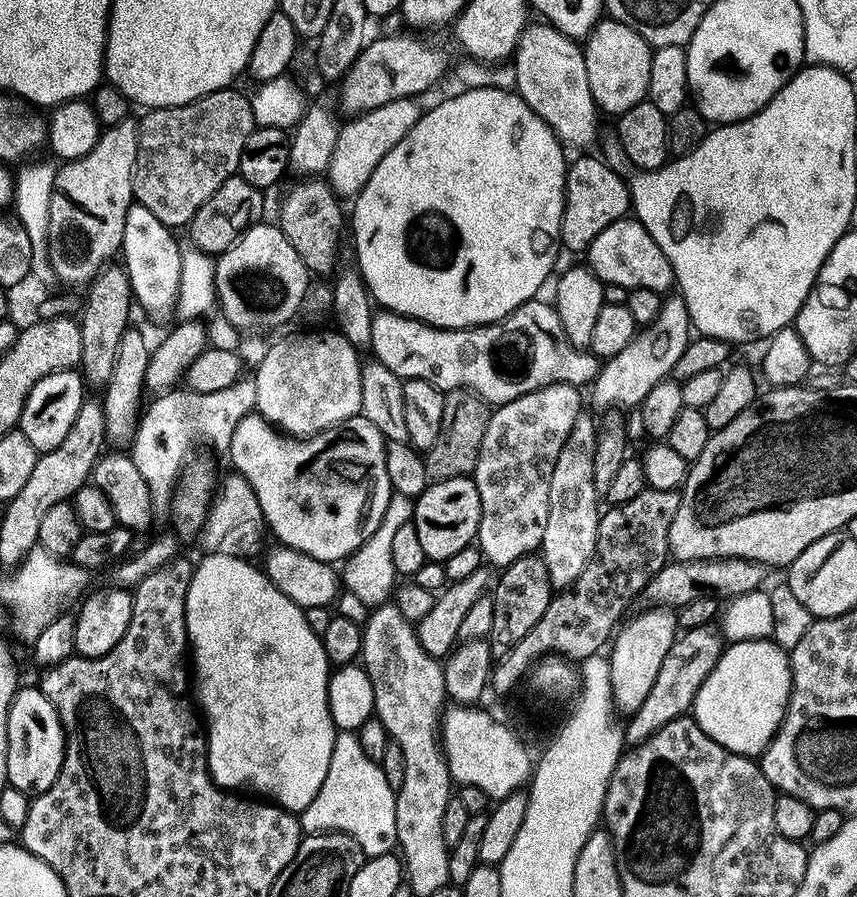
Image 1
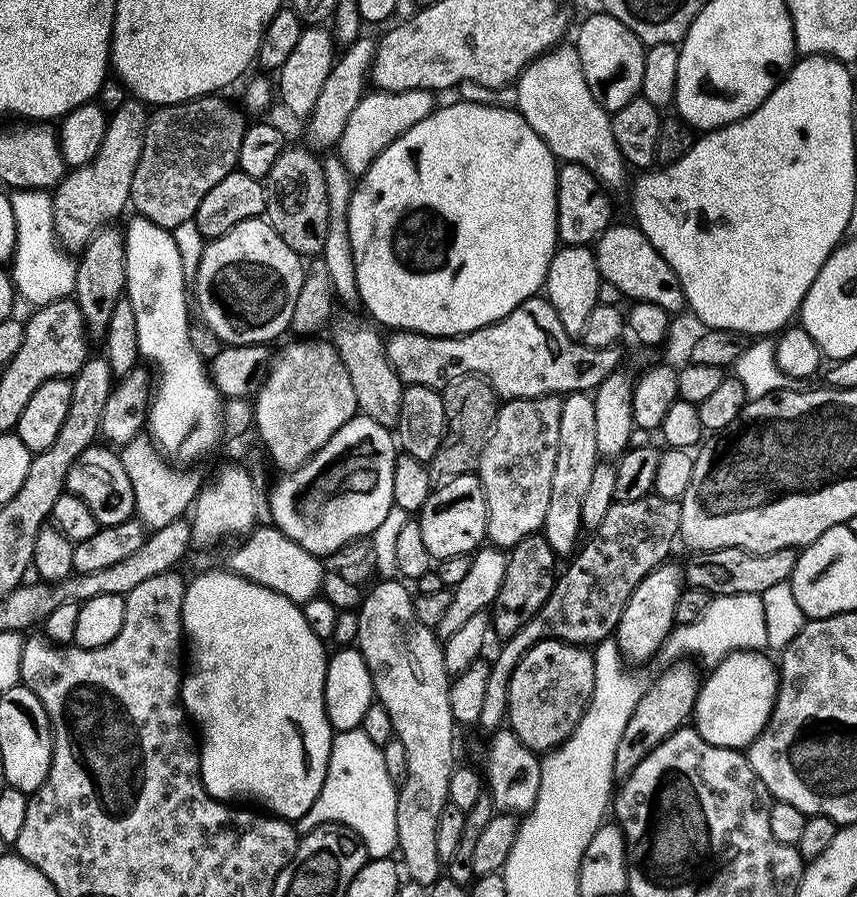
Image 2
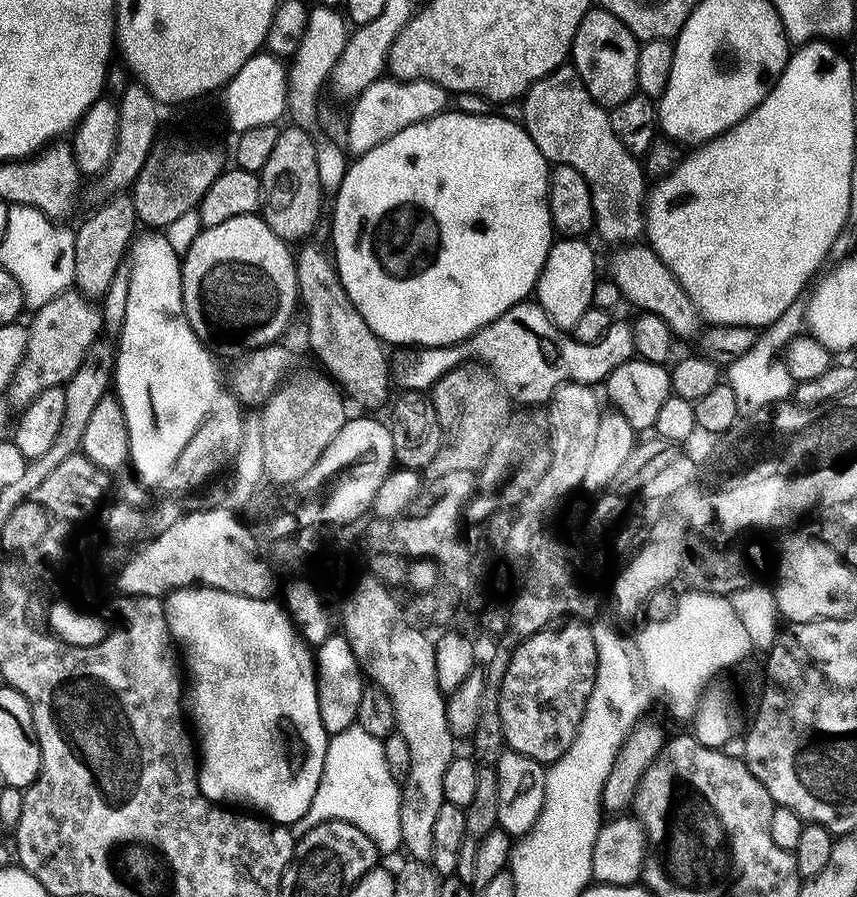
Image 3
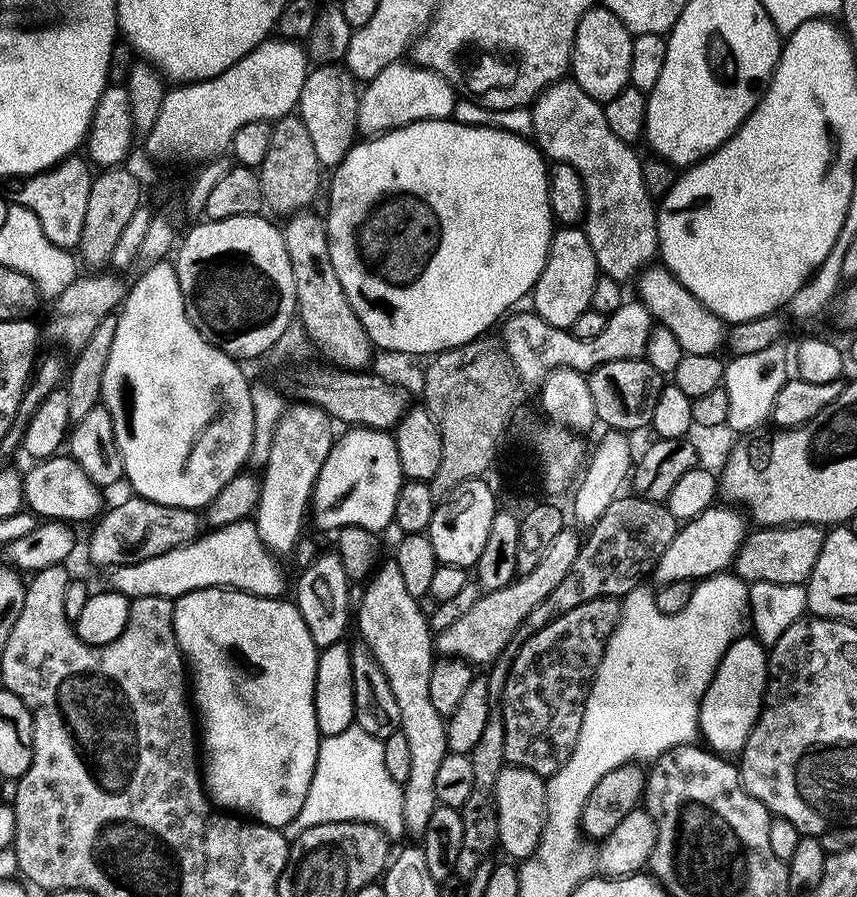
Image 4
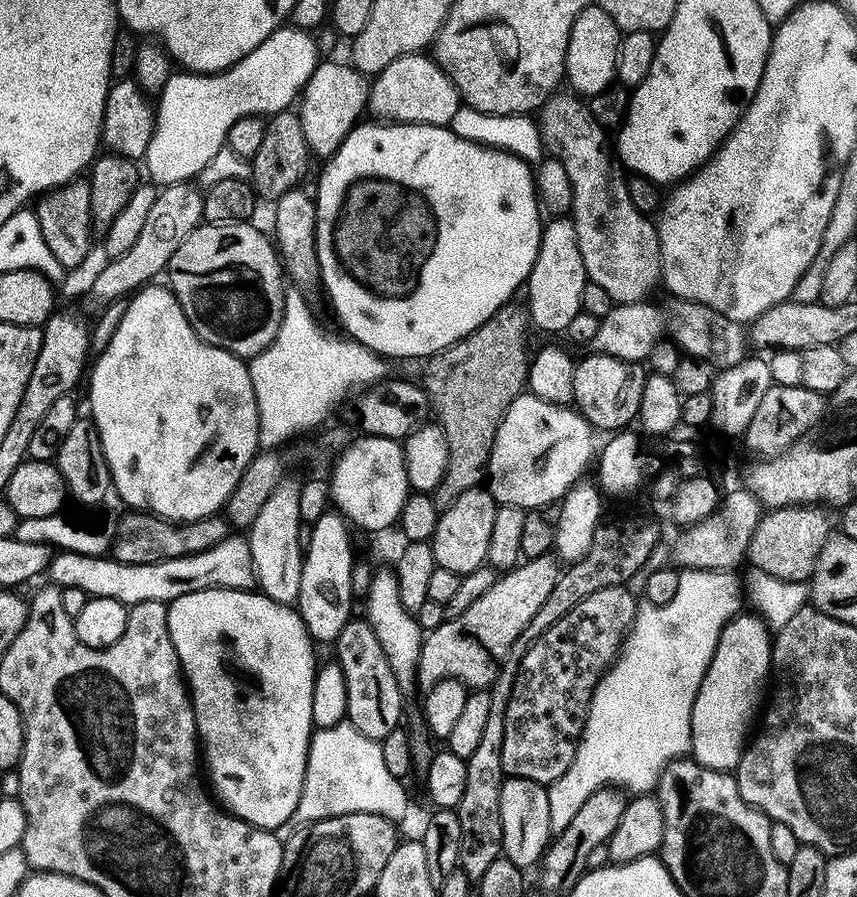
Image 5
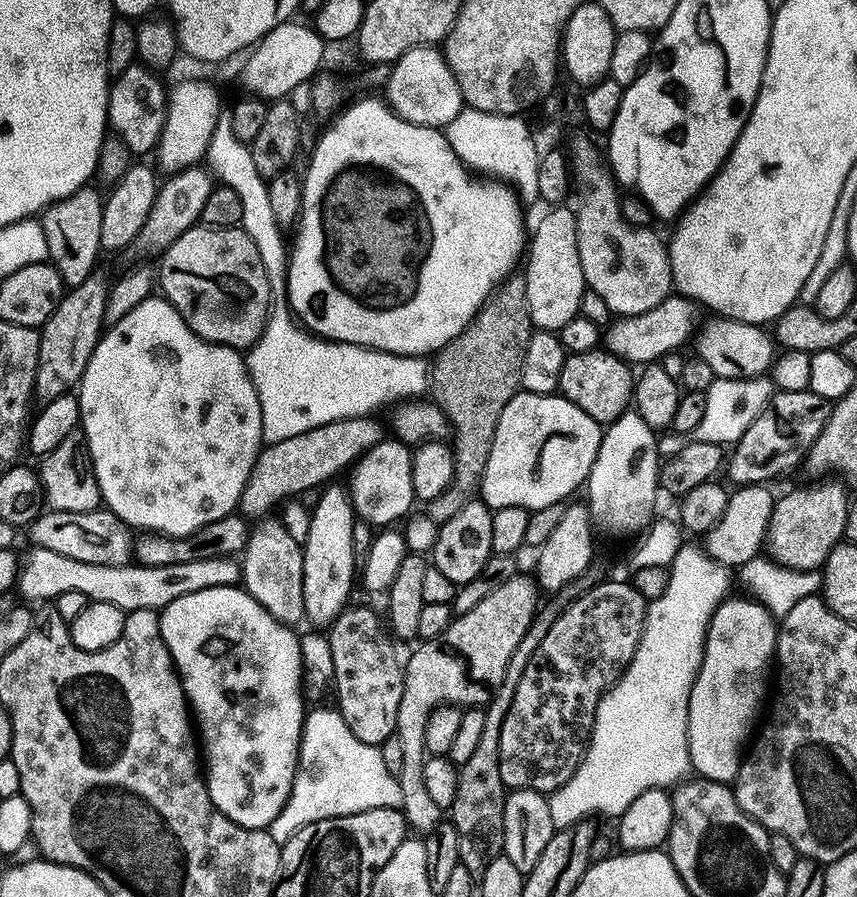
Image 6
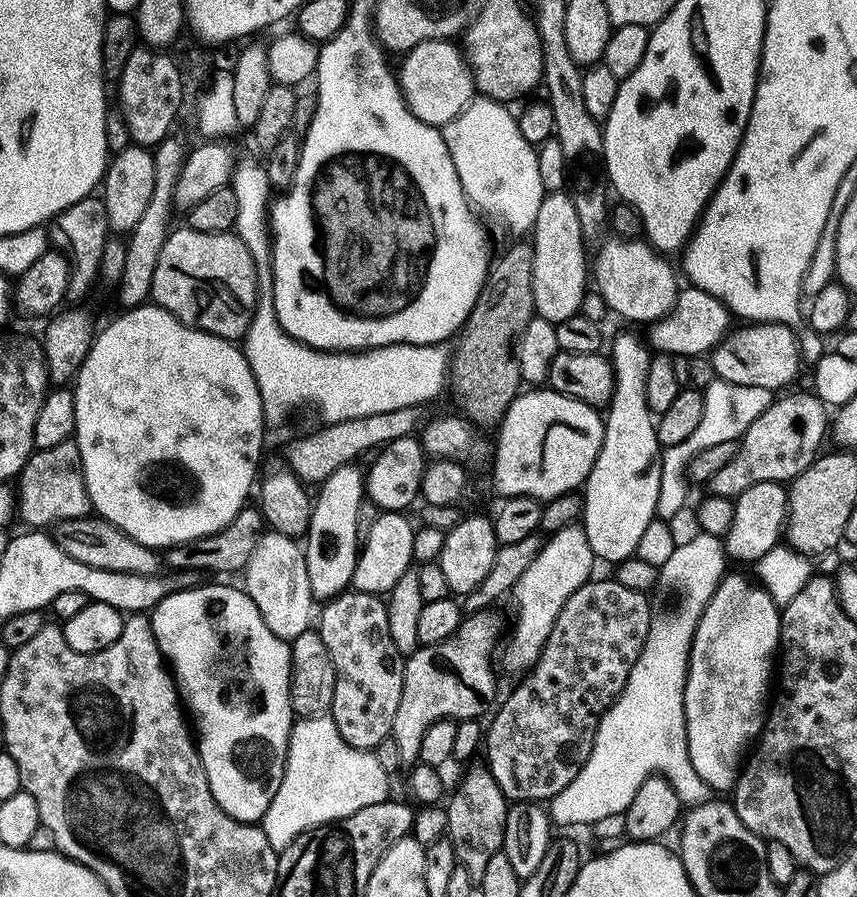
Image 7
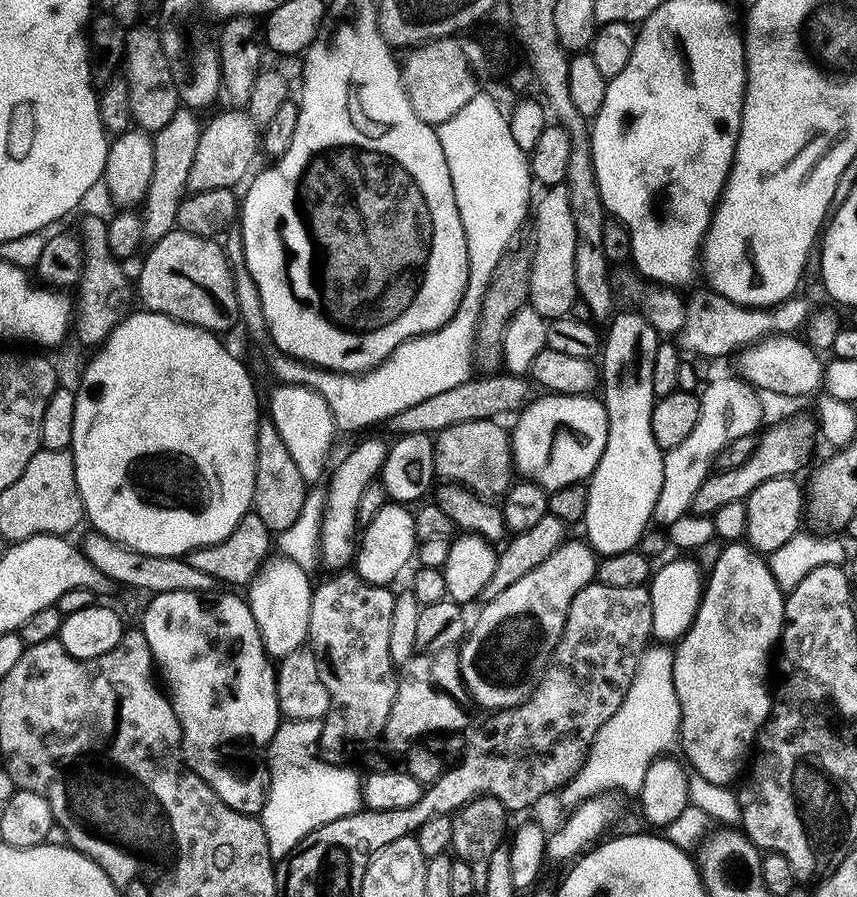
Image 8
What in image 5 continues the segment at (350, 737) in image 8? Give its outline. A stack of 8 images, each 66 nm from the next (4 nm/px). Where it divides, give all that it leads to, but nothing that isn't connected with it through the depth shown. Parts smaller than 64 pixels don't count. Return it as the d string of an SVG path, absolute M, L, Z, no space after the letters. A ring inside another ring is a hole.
M364 618L348 621L334 641L334 648L334 660L340 664L345 674L347 723L352 724L366 738L386 741L387 736L400 724L406 700L405 693L398 686L398 678L394 678L394 670L390 670L386 650L382 650L378 637Z

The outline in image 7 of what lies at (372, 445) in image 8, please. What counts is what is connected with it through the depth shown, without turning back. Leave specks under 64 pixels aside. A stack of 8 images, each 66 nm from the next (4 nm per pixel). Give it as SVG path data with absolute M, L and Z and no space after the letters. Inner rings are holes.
M357 463L341 466L334 470L326 478L315 493L309 520L309 528L304 536L304 557L306 558L306 570L309 575L311 594L313 599L320 602L327 602L340 592L345 591L350 585L357 566L360 545L356 538L356 521L358 508L366 496L366 476L362 468L358 468Z

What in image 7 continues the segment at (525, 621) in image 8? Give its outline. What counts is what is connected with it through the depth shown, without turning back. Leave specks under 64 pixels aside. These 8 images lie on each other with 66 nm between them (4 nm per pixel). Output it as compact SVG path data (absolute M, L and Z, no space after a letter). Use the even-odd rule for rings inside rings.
M579 523L571 524L551 533L541 543L540 553L526 566L522 578L518 578L514 589L516 596L516 625L512 633L507 633L502 644L498 660L504 663L508 672L513 672L516 678L523 677L538 662L542 650L546 646L546 638L550 638L550 630L570 594L588 583L593 575L592 563L594 557L590 542L586 542L586 534ZM592 572L592 573L591 573ZM508 640L508 641L507 641ZM504 648L504 653L503 652ZM501 655L501 656L500 656Z

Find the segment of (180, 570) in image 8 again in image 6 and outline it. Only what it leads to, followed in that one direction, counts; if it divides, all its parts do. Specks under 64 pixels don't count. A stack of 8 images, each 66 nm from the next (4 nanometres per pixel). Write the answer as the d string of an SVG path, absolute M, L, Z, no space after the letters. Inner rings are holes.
M101 506L89 512L75 512L74 510L44 510L27 525L26 533L37 548L54 550L54 554L62 554L65 558L74 558L74 562L90 562L94 566L122 566L133 559L132 542L133 529L129 528L118 514L108 511Z

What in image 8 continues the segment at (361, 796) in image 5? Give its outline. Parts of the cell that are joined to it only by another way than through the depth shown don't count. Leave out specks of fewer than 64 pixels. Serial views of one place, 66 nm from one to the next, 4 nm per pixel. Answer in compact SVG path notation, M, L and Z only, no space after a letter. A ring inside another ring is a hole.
M284 720L276 732L276 738L272 740L271 752L271 786L268 787L268 797L264 799L258 813L258 819L266 830L266 842L270 846L270 854L273 861L279 862L290 854L299 840L306 838L318 826L326 822L334 822L334 818L342 818L357 811L361 807L361 777L338 764L332 764L320 758L316 752L323 737L323 723L319 720L296 721Z

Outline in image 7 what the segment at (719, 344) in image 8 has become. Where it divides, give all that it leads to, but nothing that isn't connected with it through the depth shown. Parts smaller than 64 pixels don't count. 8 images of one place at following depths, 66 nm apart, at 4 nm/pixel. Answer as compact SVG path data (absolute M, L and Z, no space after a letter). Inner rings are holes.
M684 286L677 291L676 301L672 309L668 311L668 314L647 329L648 336L646 335L646 340L657 353L667 354L671 357L687 356L689 358L697 358L696 356L702 355L703 352L704 355L711 353L712 349L728 335L733 324L734 317L732 313L728 311L728 307L717 296L706 294L706 290L701 288Z

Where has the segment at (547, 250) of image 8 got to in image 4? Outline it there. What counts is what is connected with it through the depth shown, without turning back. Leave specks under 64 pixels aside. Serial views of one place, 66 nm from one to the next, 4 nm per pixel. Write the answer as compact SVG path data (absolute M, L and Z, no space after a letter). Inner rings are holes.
M560 226L553 231L546 266L532 287L530 293L531 307L550 326L572 329L574 322L587 308L593 307L592 295L596 292L598 269L594 250L590 250L588 236L580 226Z

